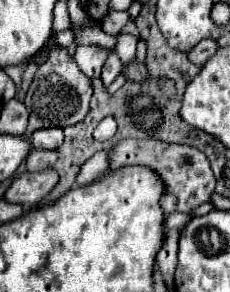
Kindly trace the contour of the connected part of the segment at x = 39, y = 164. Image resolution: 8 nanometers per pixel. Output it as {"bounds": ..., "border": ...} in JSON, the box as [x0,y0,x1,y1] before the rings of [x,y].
{"bounds":[25,149,57,171],"border":[[[33,149],[29,153],[29,157],[25,159],[27,163],[27,171],[43,171],[43,169],[51,169],[53,163],[57,161],[57,151],[43,151],[43,149]]]}

